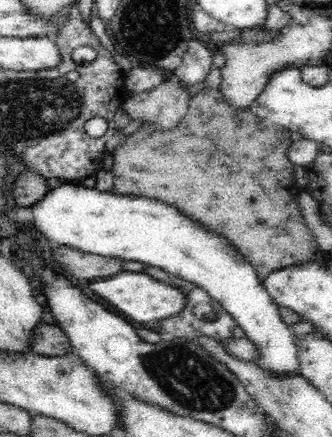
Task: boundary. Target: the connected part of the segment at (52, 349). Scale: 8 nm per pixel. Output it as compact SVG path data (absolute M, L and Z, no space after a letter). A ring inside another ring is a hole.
M38 324L32 344L32 352L42 356L66 356L72 352L72 343L58 325Z

